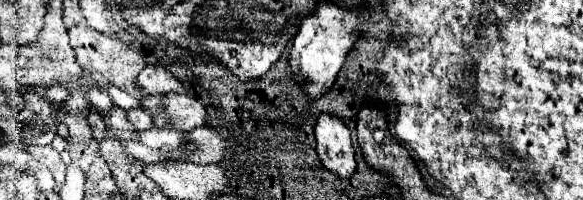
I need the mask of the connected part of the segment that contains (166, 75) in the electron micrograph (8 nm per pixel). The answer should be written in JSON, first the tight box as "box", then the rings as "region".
{"box":[135,67,183,95],"region":[[[145,67],[139,75],[135,85],[143,89],[147,95],[165,95],[165,93],[183,93],[183,85],[165,69],[165,67]]]}

